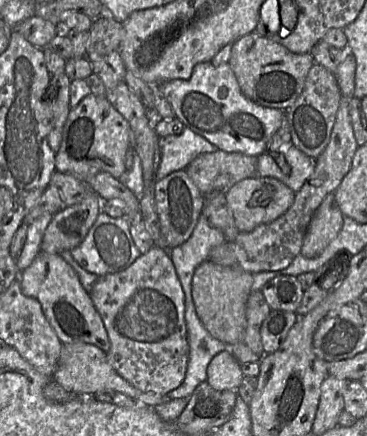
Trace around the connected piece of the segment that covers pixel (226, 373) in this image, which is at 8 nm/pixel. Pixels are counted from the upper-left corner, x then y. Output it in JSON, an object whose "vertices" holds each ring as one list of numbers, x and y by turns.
{"vertices":[[229,349,215,355,207,367,206,381,218,391,237,391,243,377,240,363]]}

